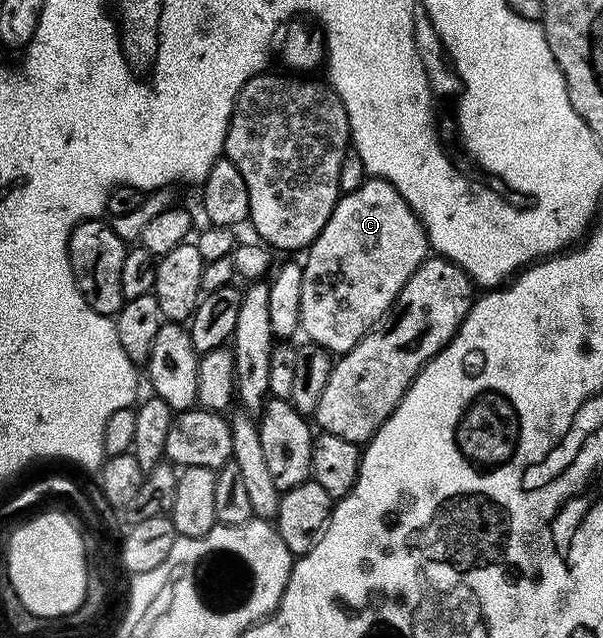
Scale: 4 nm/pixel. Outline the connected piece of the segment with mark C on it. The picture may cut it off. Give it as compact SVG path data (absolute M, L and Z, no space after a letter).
M367 177L356 192L339 197L328 224L324 224L324 232L305 251L304 285L300 288L301 333L331 355L347 354L389 315L404 284L430 253L426 227L408 200L384 179Z

